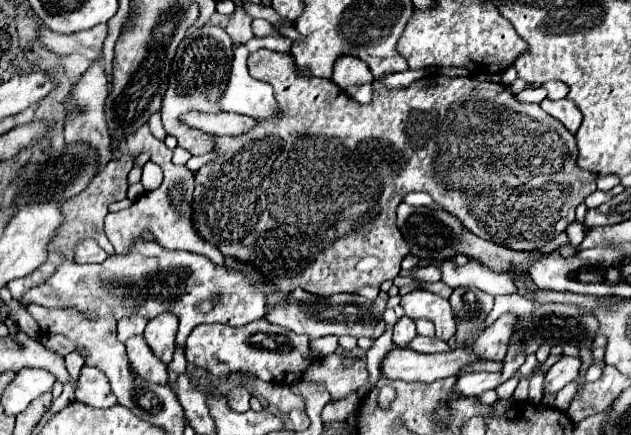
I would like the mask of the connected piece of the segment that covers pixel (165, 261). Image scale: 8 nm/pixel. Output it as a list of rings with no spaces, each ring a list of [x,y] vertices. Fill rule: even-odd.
[[[135,239],[129,253],[111,255],[99,265],[77,265],[73,261],[61,261],[61,265],[45,283],[29,289],[17,301],[21,307],[27,307],[29,303],[37,303],[49,309],[71,307],[93,319],[113,315],[115,321],[131,315],[139,315],[151,321],[153,317],[167,311],[179,319],[175,345],[183,353],[189,333],[203,323],[241,327],[265,315],[265,293],[261,293],[261,283],[253,285],[249,277],[243,277],[241,273],[227,267],[219,269],[207,257],[197,253],[163,249],[159,243],[147,243],[141,239]],[[211,295],[221,295],[215,311],[207,315],[195,311],[195,303]]]

